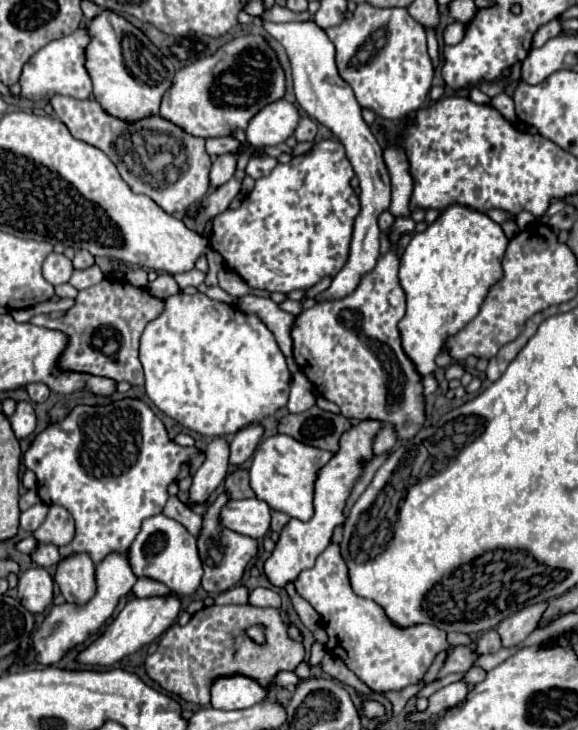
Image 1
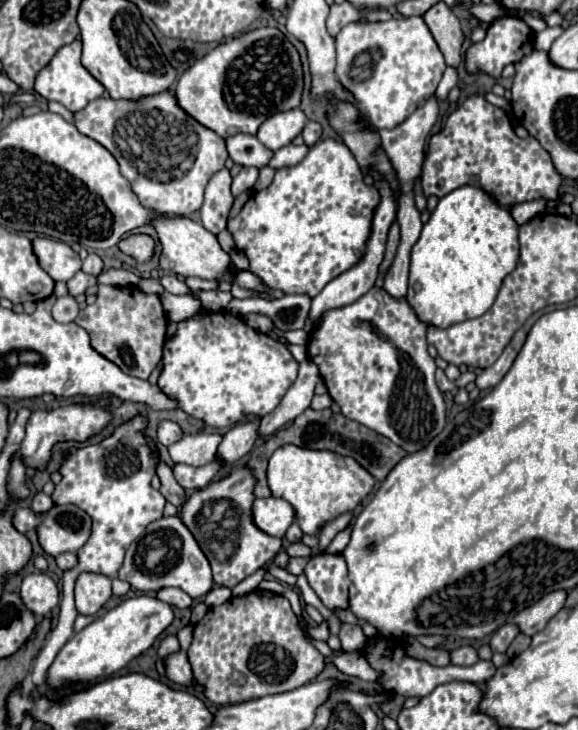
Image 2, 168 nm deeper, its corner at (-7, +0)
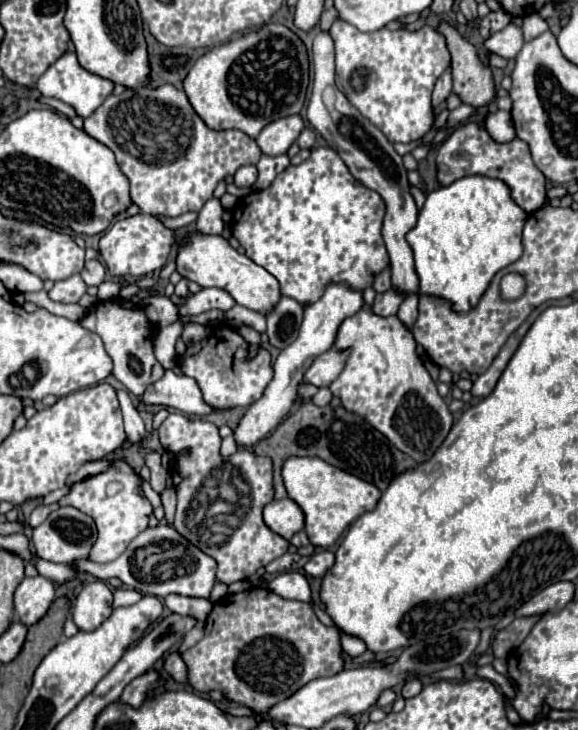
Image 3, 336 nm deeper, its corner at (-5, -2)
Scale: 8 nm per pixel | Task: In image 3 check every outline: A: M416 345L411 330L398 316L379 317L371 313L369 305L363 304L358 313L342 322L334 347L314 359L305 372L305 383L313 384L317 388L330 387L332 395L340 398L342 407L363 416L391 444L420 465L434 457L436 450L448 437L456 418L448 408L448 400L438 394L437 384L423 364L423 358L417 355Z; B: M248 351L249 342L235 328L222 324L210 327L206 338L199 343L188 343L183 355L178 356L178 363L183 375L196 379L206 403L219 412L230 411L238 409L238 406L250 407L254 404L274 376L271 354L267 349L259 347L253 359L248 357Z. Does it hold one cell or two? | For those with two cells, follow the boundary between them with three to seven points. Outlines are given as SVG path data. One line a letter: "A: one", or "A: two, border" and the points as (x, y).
A: two, border (332, 347), (337, 349), (346, 348), (349, 354), (343, 368), (329, 386)
B: one

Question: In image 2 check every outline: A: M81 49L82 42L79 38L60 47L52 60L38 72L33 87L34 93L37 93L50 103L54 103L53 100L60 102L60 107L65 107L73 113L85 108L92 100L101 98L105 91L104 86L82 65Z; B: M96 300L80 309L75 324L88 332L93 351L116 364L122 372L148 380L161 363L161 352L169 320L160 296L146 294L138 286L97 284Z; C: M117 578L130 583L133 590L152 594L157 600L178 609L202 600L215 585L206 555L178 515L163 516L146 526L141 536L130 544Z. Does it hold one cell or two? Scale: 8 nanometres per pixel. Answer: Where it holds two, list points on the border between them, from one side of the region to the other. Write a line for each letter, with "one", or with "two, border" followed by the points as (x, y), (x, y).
A: one
B: one
C: two, border (152, 594), (162, 587), (174, 586), (179, 587), (195, 600)

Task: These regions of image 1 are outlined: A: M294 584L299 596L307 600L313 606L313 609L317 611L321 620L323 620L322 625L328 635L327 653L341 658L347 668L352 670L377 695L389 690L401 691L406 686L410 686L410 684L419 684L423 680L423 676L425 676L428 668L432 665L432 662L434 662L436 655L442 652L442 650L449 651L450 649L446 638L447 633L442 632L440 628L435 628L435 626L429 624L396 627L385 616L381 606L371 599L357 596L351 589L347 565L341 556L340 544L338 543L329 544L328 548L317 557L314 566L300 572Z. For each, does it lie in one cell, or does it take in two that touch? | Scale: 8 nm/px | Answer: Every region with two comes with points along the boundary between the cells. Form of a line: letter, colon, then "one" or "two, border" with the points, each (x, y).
A: one

